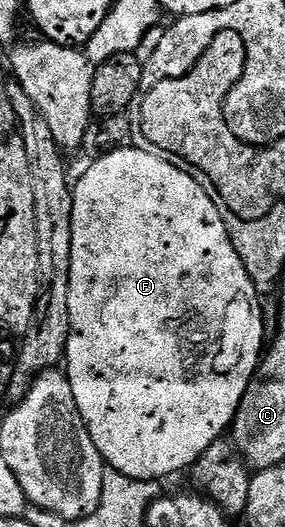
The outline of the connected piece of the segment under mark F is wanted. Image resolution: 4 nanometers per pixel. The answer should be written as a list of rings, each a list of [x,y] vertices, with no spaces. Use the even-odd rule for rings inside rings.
[[[140,147],[115,150],[111,154],[100,156],[88,165],[90,168],[78,180],[76,177],[73,184],[71,290],[69,291],[71,326],[64,363],[69,364],[67,375],[71,382],[71,390],[75,390],[75,402],[79,406],[79,414],[91,434],[91,442],[95,442],[106,465],[114,468],[119,474],[127,474],[127,478],[161,482],[164,481],[164,476],[173,476],[184,468],[185,471],[192,469],[193,463],[216,440],[222,439],[230,431],[233,421],[237,418],[239,406],[243,402],[243,394],[255,379],[257,368],[261,365],[262,355],[267,348],[267,332],[265,336],[265,312],[261,309],[262,293],[255,290],[243,266],[229,237],[226,217],[218,201],[211,195],[210,189],[192,171],[178,166],[172,159],[156,151]]]

